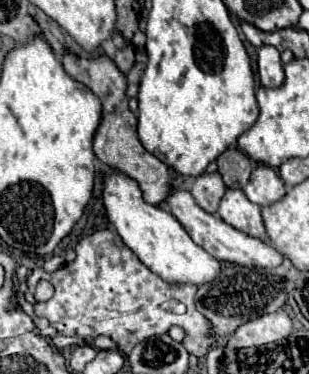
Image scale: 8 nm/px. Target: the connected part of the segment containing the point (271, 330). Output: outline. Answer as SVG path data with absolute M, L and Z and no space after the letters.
M279 309L277 313L263 315L259 319L253 319L241 327L235 329L235 333L229 337L227 345L231 349L241 349L241 347L259 347L267 345L279 339L285 339L291 333L291 319L289 315Z

